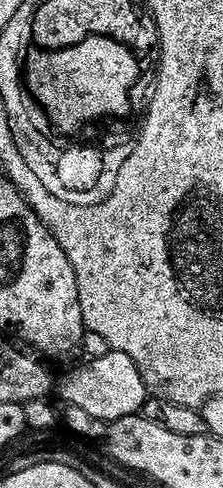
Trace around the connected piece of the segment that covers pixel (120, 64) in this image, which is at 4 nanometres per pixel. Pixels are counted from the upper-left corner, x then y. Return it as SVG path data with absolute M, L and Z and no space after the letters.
M89 36L68 48L56 51L35 49L29 55L31 87L47 103L47 111L74 131L93 124L94 115L123 111L127 107L127 87L135 79L135 58L127 45L108 36Z

